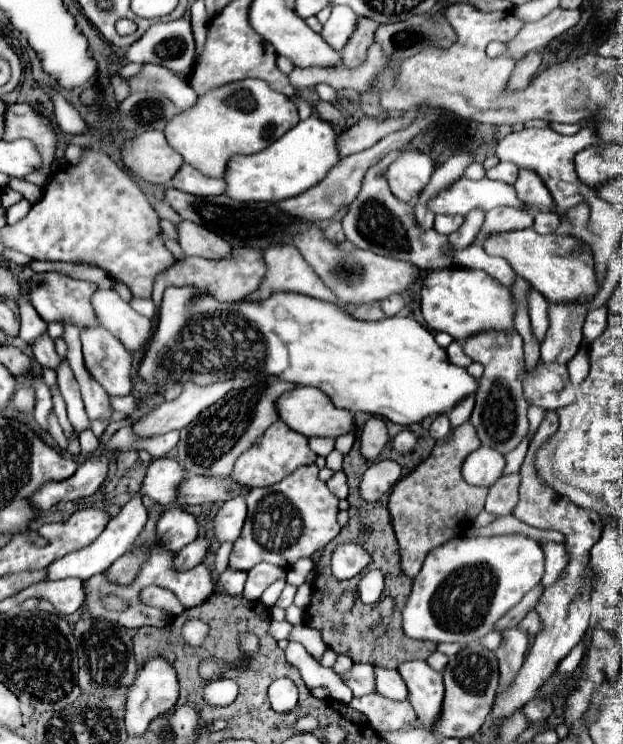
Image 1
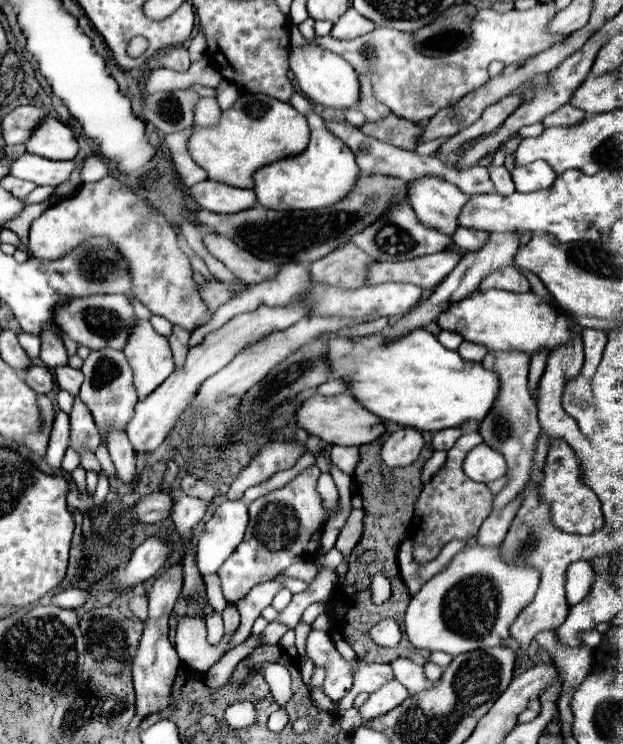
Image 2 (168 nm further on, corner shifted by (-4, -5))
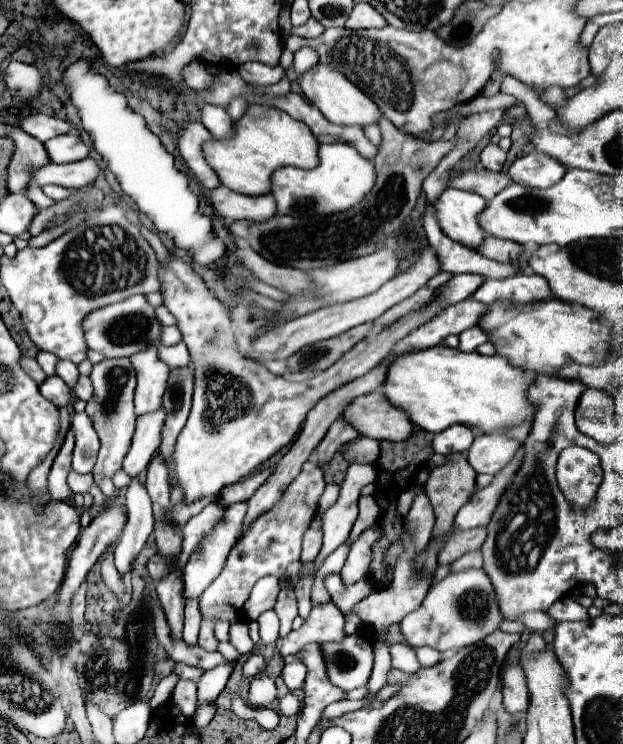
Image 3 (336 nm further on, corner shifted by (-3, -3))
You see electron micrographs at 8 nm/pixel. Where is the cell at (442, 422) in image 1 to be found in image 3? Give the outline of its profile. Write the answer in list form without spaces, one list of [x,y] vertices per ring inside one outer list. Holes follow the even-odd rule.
[[[455,424],[455,426],[451,426],[451,428],[447,428],[447,430],[439,432],[439,434],[435,434],[435,438],[433,438],[433,450],[437,454],[443,454],[443,456],[453,454],[453,452],[467,452],[469,446],[471,446],[471,442],[473,442],[473,438],[475,436],[473,436],[471,428]]]

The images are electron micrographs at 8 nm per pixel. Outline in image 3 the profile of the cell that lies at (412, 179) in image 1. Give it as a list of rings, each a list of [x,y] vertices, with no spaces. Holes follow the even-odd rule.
[[[447,188],[431,206],[441,230],[449,238],[475,250],[483,242],[477,214],[485,208],[485,204],[487,202],[475,192]]]

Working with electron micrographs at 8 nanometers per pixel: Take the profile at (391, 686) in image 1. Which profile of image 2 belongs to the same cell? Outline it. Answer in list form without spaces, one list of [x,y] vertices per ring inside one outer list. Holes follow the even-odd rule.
[[[356,658],[352,666],[356,666],[352,690],[342,700],[334,703],[336,712],[351,708],[354,698],[360,692],[374,692],[382,684],[386,684],[388,678],[392,678],[390,664],[376,664],[376,662],[370,664],[370,662],[362,662],[362,658]]]

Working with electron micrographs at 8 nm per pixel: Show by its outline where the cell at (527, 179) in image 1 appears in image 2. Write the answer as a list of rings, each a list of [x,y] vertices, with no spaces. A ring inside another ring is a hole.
[[[536,160],[526,166],[516,166],[512,170],[512,180],[516,184],[516,190],[526,194],[526,192],[536,192],[552,186],[552,182],[556,180],[556,172],[546,162]]]

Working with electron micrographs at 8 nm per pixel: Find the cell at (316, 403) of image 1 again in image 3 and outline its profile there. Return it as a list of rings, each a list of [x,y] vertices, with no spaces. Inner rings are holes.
[[[379,390],[353,398],[343,414],[347,424],[351,424],[361,436],[375,440],[403,442],[409,438],[413,424],[407,420],[403,410],[395,410]]]

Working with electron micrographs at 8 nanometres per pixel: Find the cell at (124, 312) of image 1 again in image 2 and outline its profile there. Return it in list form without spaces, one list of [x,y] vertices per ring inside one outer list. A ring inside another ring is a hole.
[[[148,320],[136,322],[124,354],[134,372],[138,398],[152,394],[152,390],[156,390],[174,372],[174,358],[168,338],[156,334]]]

